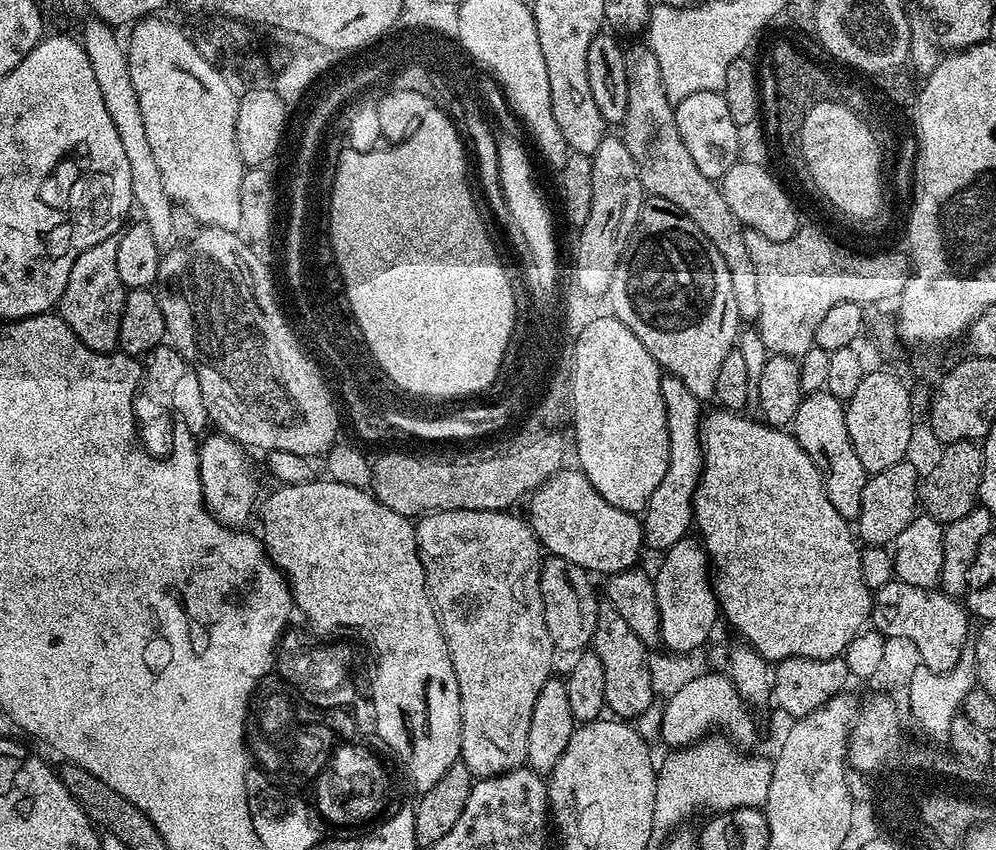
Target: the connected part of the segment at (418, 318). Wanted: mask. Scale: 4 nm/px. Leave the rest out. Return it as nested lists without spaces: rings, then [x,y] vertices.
[[[436,112],[429,114],[422,121],[422,126],[415,130],[412,136],[406,138],[399,148],[395,151],[376,152],[376,155],[369,154],[349,154],[339,155],[335,161],[336,166],[340,169],[339,180],[336,181],[335,203],[332,211],[333,231],[337,231],[335,237],[336,250],[339,253],[340,264],[343,264],[343,272],[345,280],[348,282],[348,292],[352,299],[352,306],[356,310],[360,324],[363,324],[363,330],[367,333],[368,343],[375,349],[376,357],[378,357],[378,365],[390,376],[393,383],[400,388],[401,392],[413,398],[420,396],[468,396],[471,392],[480,392],[491,389],[494,385],[496,375],[500,370],[500,363],[503,361],[503,355],[506,354],[507,344],[511,340],[512,328],[515,325],[515,294],[513,292],[513,277],[508,276],[508,272],[504,269],[504,264],[500,261],[500,256],[496,253],[496,248],[492,245],[492,240],[488,237],[488,228],[484,225],[484,220],[480,217],[480,212],[476,209],[476,200],[472,197],[472,188],[468,185],[468,160],[464,157],[464,144],[460,141],[460,136],[456,133],[456,128],[452,125],[453,117],[445,112]]]

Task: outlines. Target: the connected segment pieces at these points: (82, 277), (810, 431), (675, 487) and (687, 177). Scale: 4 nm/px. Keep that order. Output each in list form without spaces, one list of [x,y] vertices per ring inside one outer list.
[[[111,236],[98,242],[98,246],[90,246],[90,250],[86,250],[78,262],[74,262],[58,305],[58,314],[90,350],[115,352],[120,342],[125,295],[122,278],[118,278],[118,239]]]
[[[826,390],[807,393],[798,406],[798,414],[794,414],[790,431],[798,446],[802,446],[802,450],[806,450],[806,454],[810,454],[810,458],[818,466],[820,475],[824,478],[824,489],[834,510],[838,510],[844,520],[852,522],[860,515],[862,490],[869,473],[865,472],[862,462],[858,462],[858,454],[854,454],[854,446],[846,430],[845,407],[845,401],[834,398],[834,394]]]
[[[661,375],[660,389],[662,402],[666,406],[666,426],[668,427],[668,465],[662,482],[658,482],[654,494],[650,494],[648,507],[642,513],[644,542],[650,549],[667,550],[689,535],[688,527],[693,527],[692,499],[704,469],[704,448],[700,444],[702,431],[702,402],[690,394],[680,378]]]
[[[644,42],[627,45],[624,57],[626,118],[622,125],[622,139],[626,150],[630,150],[630,158],[634,158],[634,166],[638,166],[638,178],[644,191],[649,197],[670,202],[673,209],[691,218],[694,226],[698,226],[698,230],[710,238],[714,250],[722,254],[726,270],[730,270],[734,302],[738,306],[741,321],[755,322],[760,317],[758,277],[754,274],[750,250],[746,250],[745,229],[734,218],[734,214],[730,214],[730,206],[726,206],[726,198],[722,198],[719,183],[706,178],[706,174],[698,170],[694,158],[690,158],[690,150],[686,150],[686,142],[682,142],[682,134],[678,134],[676,110],[670,98],[666,98],[666,86],[662,86],[662,69],[658,67],[654,50]]]

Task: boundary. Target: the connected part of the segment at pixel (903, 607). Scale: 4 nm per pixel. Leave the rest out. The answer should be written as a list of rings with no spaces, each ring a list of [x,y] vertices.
[[[895,578],[886,586],[875,589],[872,598],[871,627],[883,637],[914,642],[921,665],[932,672],[950,671],[965,655],[964,643],[970,640],[968,620],[970,613],[957,597],[939,590],[910,586]]]

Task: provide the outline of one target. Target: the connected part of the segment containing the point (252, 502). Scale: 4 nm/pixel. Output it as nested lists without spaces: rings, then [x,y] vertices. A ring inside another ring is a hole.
[[[215,434],[208,436],[205,440],[199,441],[198,447],[198,470],[202,478],[202,494],[204,495],[204,507],[219,524],[225,524],[228,528],[243,529],[244,524],[252,516],[252,511],[257,511],[258,500],[256,504],[256,476],[252,473],[252,464],[248,461],[249,453],[241,445],[232,440],[229,436]]]

